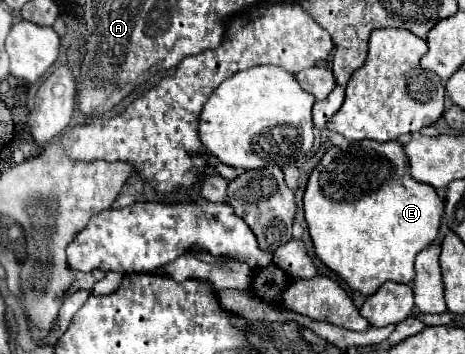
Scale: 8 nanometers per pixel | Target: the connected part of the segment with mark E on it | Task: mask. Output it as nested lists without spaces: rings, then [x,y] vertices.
[[[365,139],[361,143],[351,143],[347,149],[331,147],[311,171],[303,195],[303,207],[319,261],[343,279],[351,291],[365,297],[373,295],[373,291],[377,291],[385,281],[413,281],[415,255],[437,237],[443,217],[443,199],[437,191],[433,191],[433,187],[425,187],[425,183],[413,183],[413,179],[405,175],[405,151],[397,141],[379,143]]]

